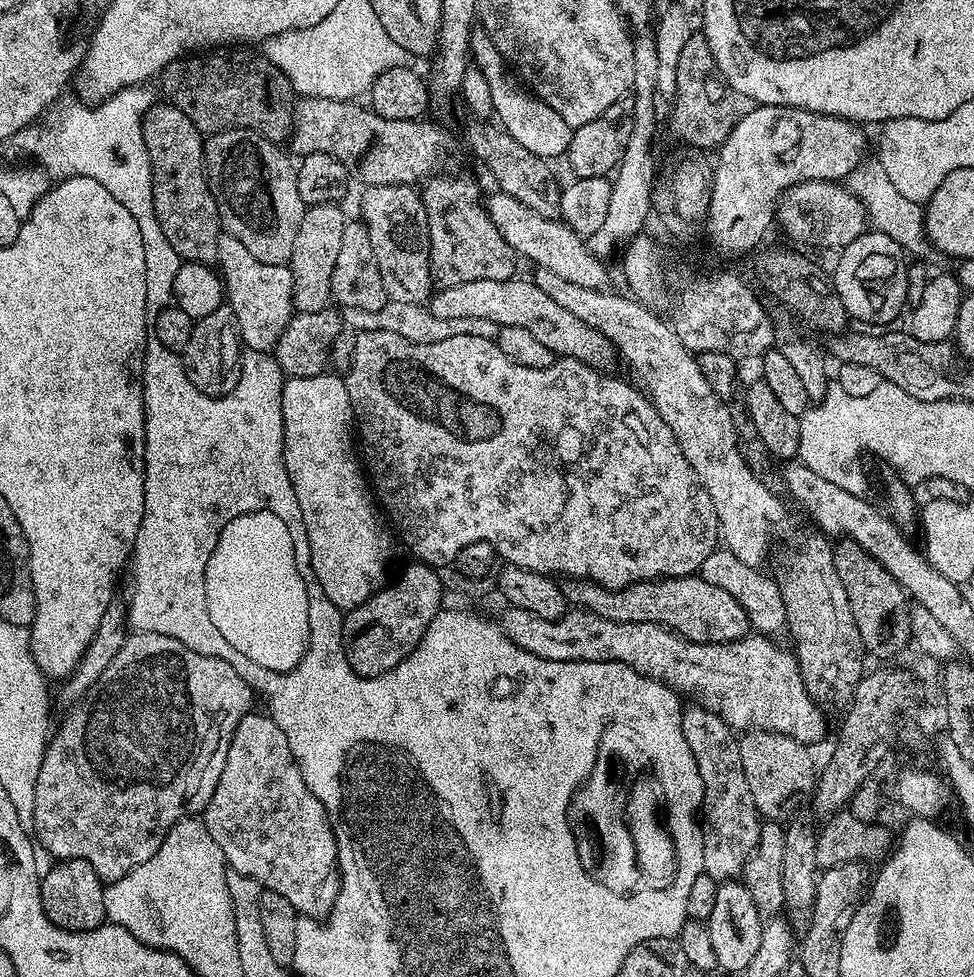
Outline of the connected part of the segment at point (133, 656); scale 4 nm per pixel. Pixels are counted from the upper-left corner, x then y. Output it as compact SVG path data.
M133 631L127 642L114 654L114 662L106 666L106 674L98 678L92 691L83 701L71 709L72 712L64 720L64 725L56 732L56 737L44 748L42 770L38 770L38 786L34 790L34 836L39 847L44 848L49 856L57 861L85 860L94 866L100 879L111 882L127 875L132 868L153 858L162 846L164 837L180 820L195 817L203 813L210 802L214 790L218 786L218 778L222 778L222 770L226 766L226 754L232 741L233 730L242 718L253 711L252 688L244 680L236 680L238 670L224 668L224 660L217 656L203 656L178 642L178 638L166 638L166 634L157 632Z

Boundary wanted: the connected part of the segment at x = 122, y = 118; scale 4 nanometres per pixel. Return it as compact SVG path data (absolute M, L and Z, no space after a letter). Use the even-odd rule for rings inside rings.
M133 86L91 106L79 103L70 105L61 114L53 132L47 132L41 126L33 127L32 148L36 152L44 152L44 164L56 178L94 178L94 182L102 182L102 186L106 186L106 190L110 190L110 194L114 194L118 202L134 214L140 224L142 246L146 250L146 294L149 298L171 297L174 274L178 274L182 261L174 246L170 246L166 234L162 234L162 226L158 226L158 218L154 214L152 167L142 138L144 116L154 103L152 92L148 86Z

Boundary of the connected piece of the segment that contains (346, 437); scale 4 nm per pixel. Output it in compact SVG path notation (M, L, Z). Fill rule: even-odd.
M328 375L293 376L284 381L284 465L302 510L318 586L334 606L351 610L369 600L389 579L393 533L378 511L370 481L358 459L347 383Z

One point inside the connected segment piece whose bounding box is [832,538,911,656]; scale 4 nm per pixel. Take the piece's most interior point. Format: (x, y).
(877, 600)

